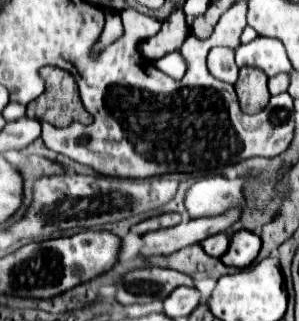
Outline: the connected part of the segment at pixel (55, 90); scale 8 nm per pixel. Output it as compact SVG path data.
M44 67L40 71L46 91L34 101L34 117L54 127L66 127L72 121L84 125L92 123L92 115L84 109L74 77L58 67Z

